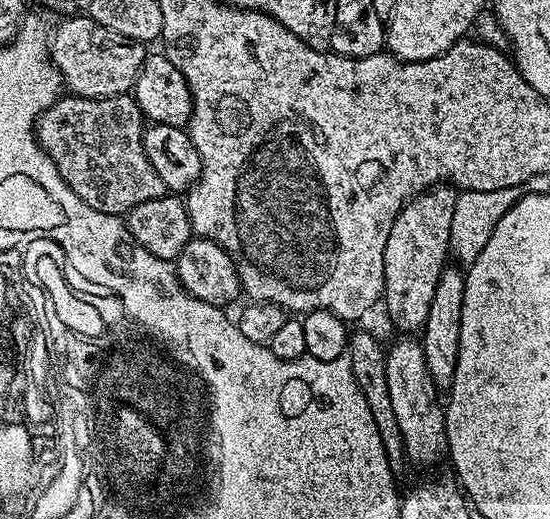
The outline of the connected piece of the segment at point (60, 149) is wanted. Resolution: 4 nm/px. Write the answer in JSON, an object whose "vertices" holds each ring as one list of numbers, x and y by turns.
{"vertices":[[64,94,36,121,35,134,44,153,54,162,56,173,68,183,74,194,78,194,78,198,82,198,82,202,86,202,86,206,111,216,120,216,166,192,162,178,158,178,154,166,150,166,150,158,146,158,145,127,146,117,136,104,135,95,82,97]]}

